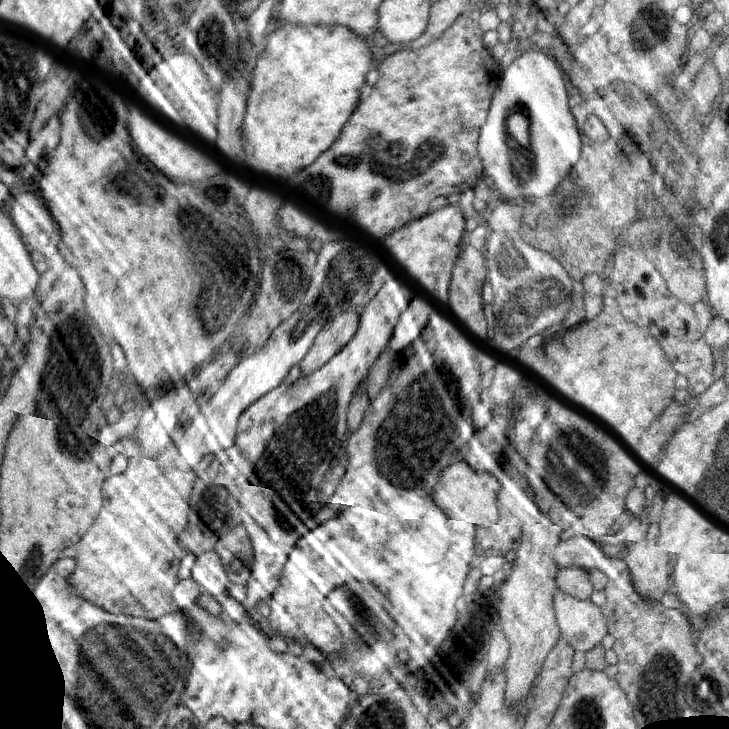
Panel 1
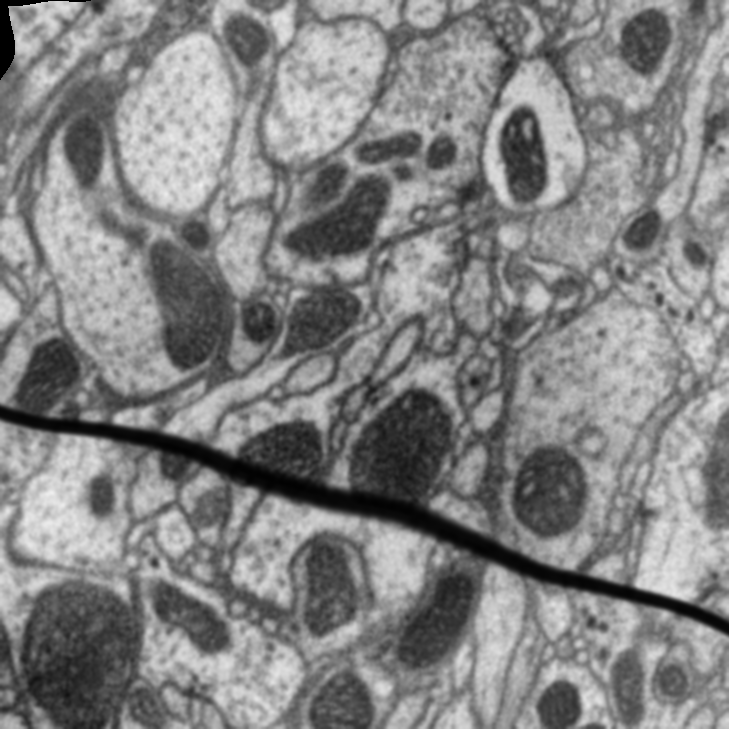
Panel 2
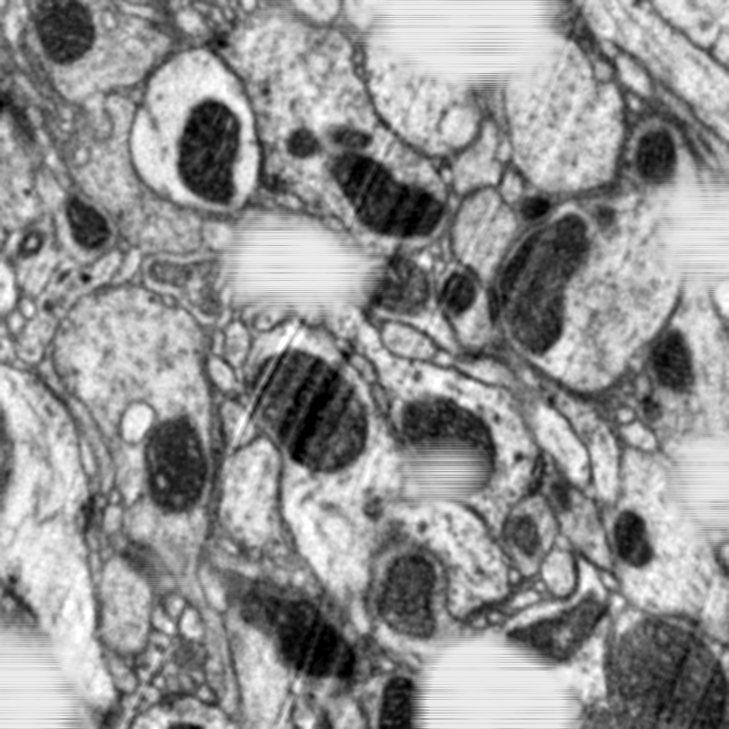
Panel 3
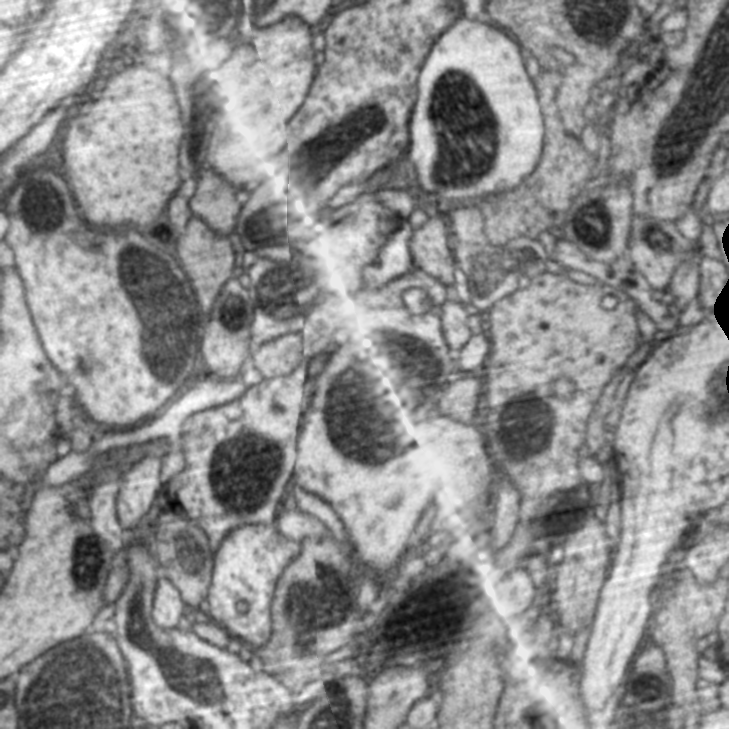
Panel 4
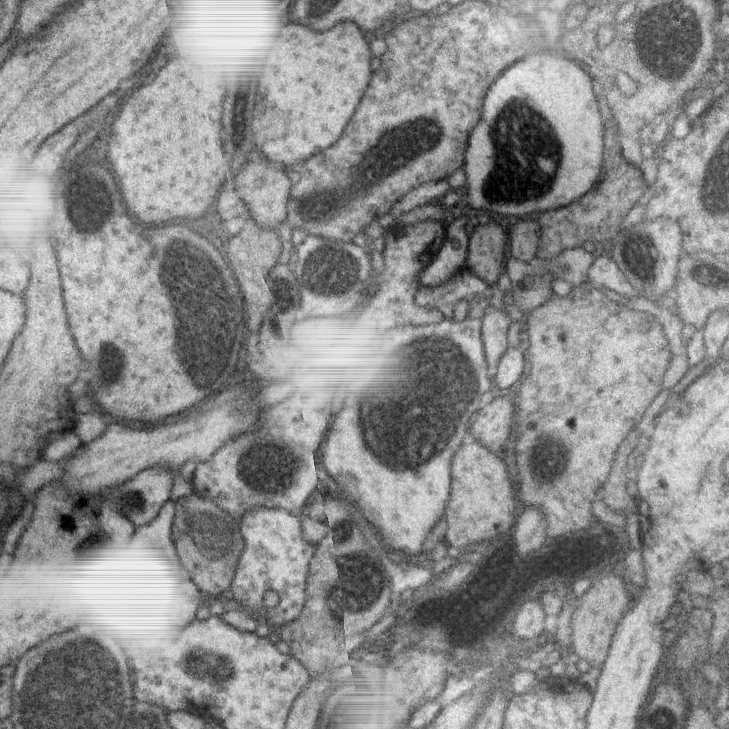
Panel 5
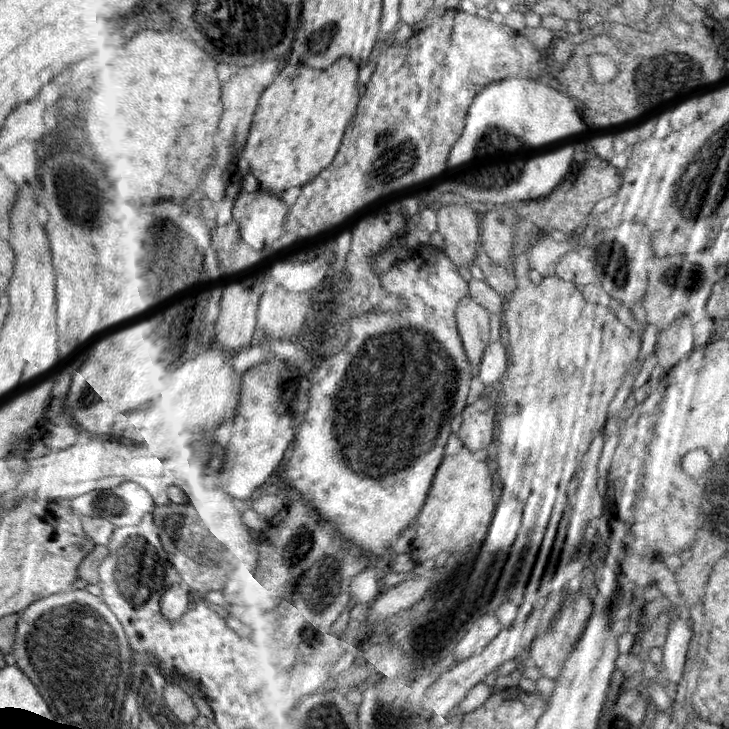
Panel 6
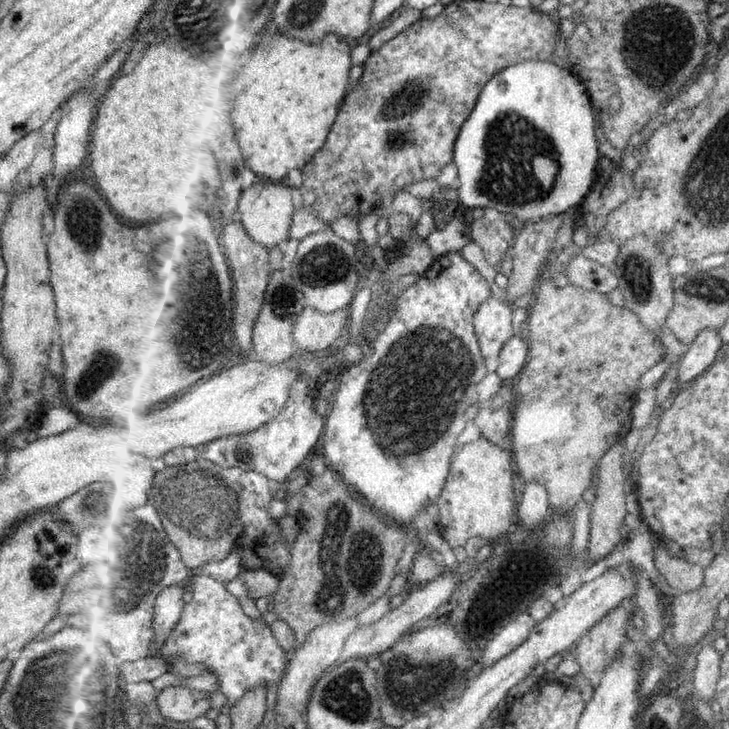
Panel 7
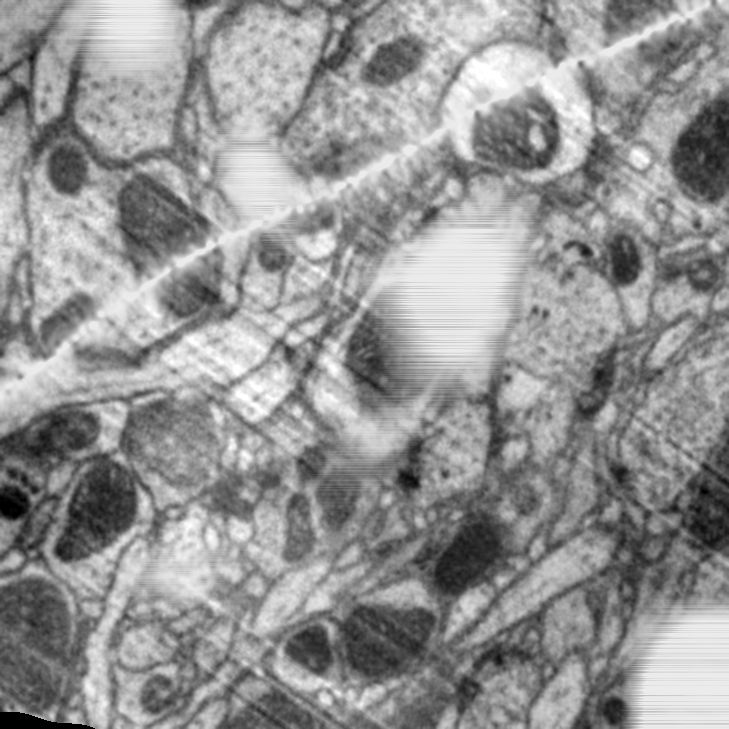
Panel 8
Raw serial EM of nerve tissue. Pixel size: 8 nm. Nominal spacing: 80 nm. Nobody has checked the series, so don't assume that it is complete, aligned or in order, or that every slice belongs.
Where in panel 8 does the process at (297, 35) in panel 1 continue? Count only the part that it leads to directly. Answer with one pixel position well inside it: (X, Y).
(260, 70)

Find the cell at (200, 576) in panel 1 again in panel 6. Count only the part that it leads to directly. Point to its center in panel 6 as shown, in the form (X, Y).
(176, 601)

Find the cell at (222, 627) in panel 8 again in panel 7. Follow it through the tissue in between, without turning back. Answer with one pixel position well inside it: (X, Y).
(248, 715)

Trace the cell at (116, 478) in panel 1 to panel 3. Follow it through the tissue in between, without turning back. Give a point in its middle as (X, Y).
(663, 560)

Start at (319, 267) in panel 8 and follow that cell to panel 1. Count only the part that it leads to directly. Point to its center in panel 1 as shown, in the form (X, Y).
(332, 339)

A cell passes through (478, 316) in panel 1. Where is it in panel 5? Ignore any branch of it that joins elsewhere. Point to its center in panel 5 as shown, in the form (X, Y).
(485, 257)

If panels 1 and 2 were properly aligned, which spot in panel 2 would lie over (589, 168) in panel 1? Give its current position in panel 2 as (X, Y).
(591, 168)

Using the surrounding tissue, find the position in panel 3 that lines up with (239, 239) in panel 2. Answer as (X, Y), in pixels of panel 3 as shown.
(484, 209)

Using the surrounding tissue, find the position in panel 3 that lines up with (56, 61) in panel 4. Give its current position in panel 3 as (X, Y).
(628, 20)

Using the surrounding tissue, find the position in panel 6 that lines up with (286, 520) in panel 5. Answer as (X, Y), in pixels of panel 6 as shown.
(237, 507)

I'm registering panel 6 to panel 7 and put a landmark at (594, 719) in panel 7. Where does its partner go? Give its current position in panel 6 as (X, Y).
(549, 726)

